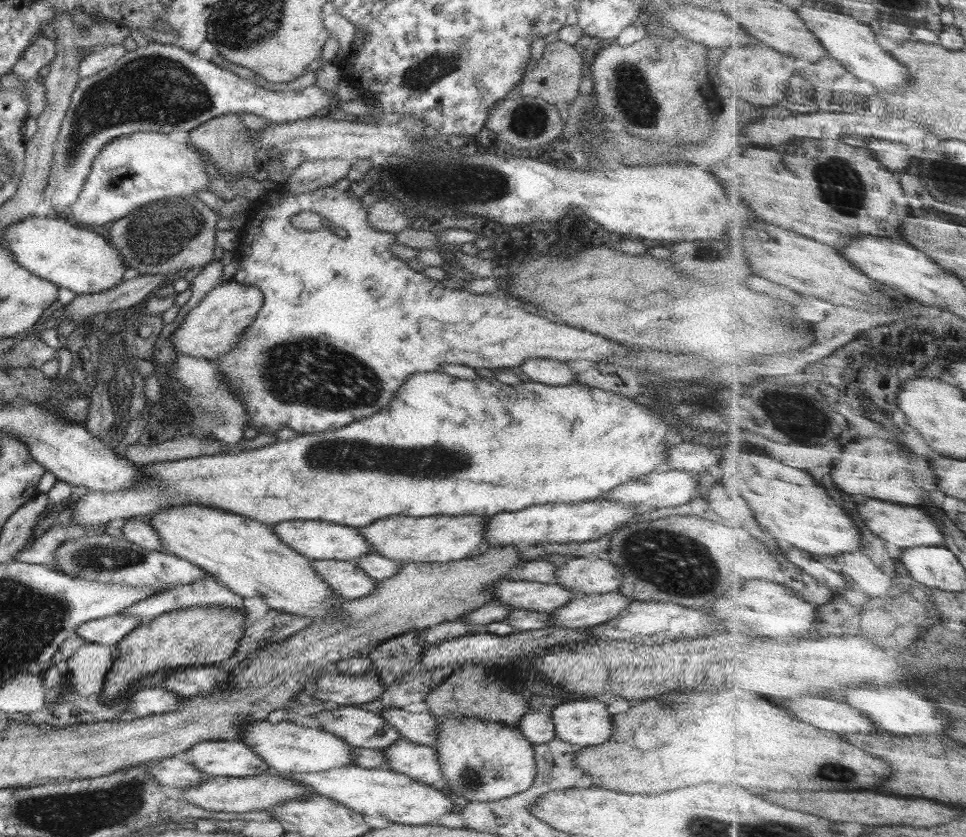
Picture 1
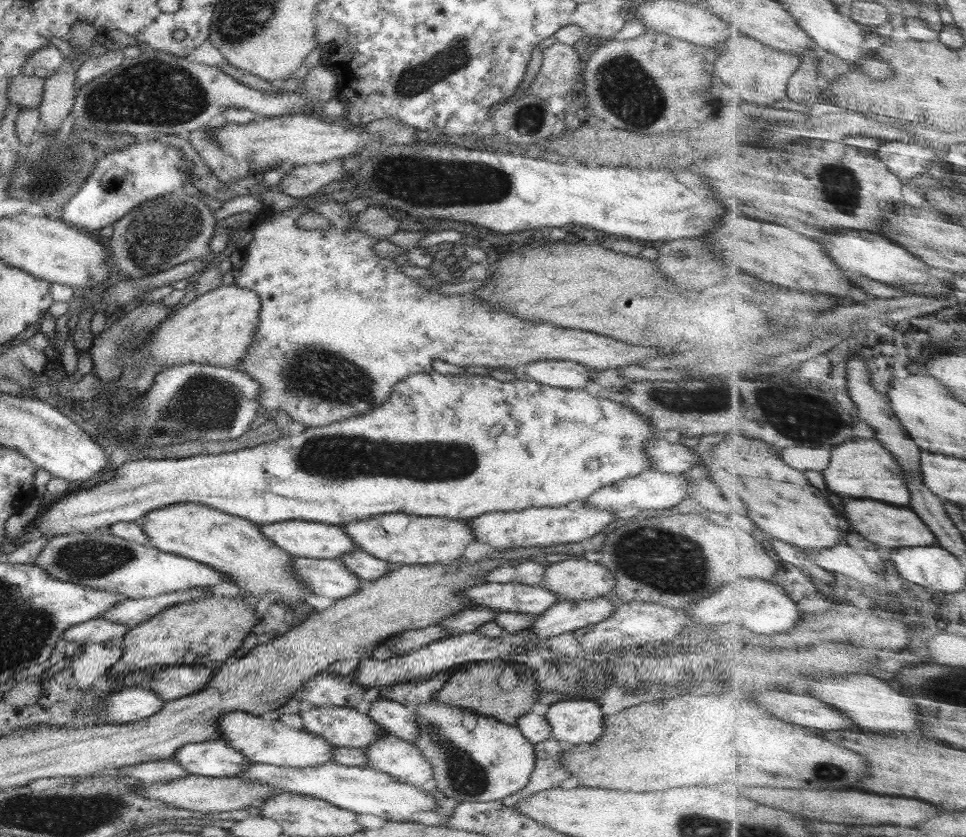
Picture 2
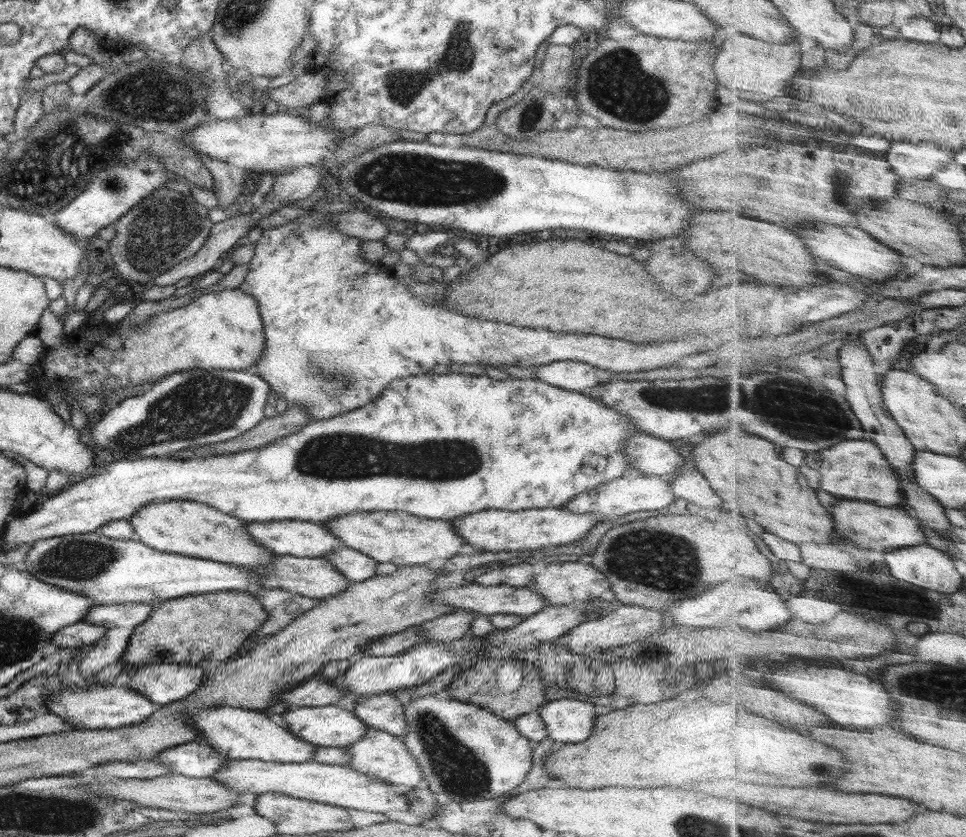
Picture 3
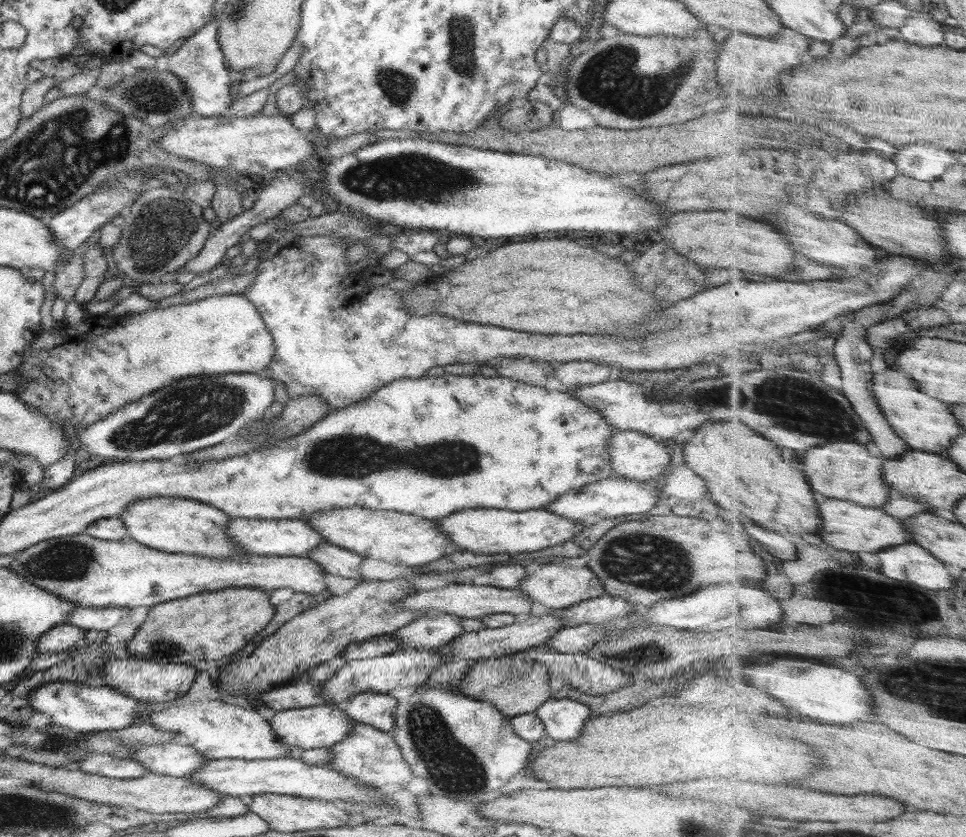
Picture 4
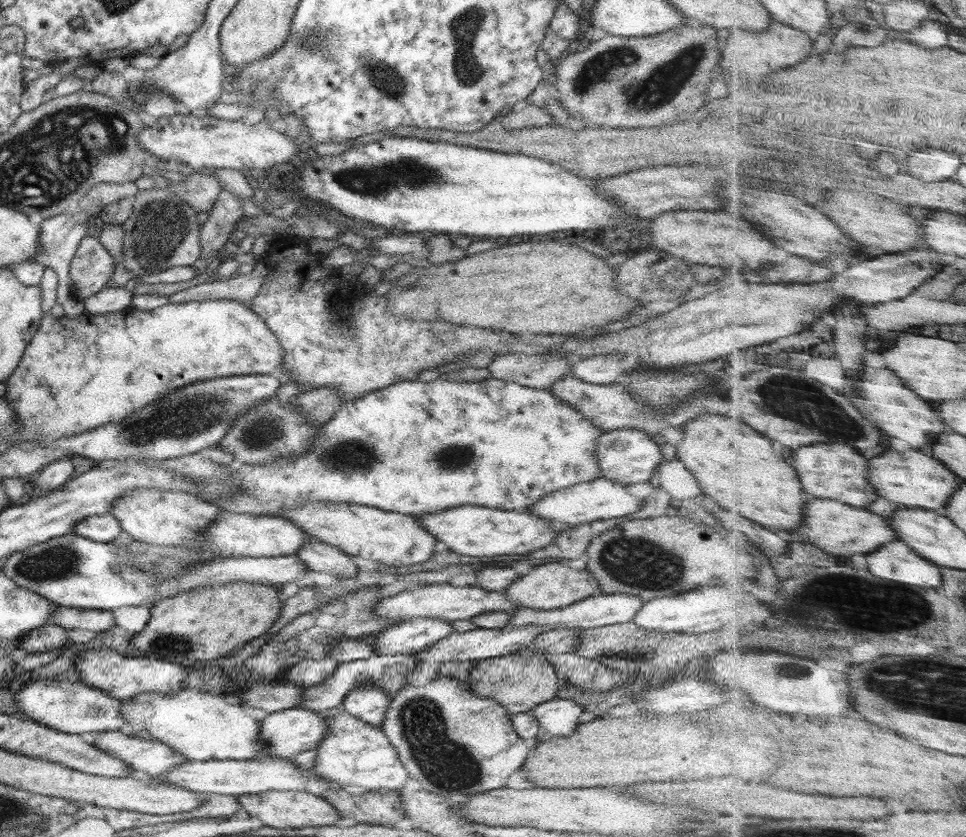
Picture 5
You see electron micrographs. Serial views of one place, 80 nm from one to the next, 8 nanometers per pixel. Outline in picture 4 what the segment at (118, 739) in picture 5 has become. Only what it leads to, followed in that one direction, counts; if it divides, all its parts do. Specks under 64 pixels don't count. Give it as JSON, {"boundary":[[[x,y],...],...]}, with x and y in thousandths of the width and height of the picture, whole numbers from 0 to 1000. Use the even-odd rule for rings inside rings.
{"boundary":[[[187,884],[147,891],[139,898],[137,907],[148,913],[157,925],[174,925],[182,928],[195,928],[217,908],[207,902],[201,892]]]}

